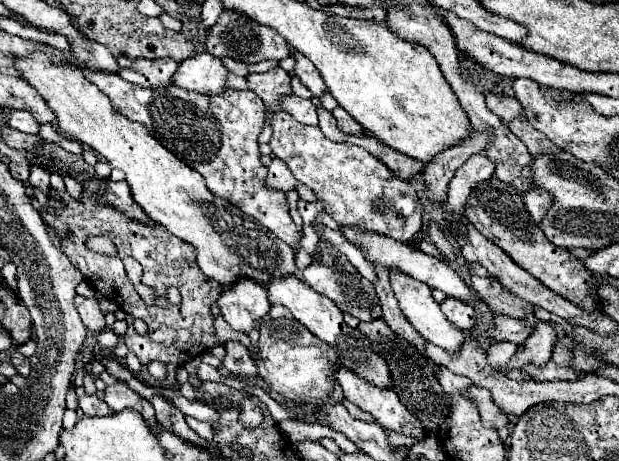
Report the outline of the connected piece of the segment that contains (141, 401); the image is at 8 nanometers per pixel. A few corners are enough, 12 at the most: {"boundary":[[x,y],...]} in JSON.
{"boundary":[[126,383],[104,389],[112,411],[136,409],[156,427],[154,407]]}

